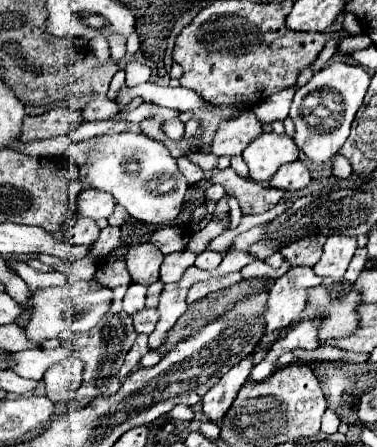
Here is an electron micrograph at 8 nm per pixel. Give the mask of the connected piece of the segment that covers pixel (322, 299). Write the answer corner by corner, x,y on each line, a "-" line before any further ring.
341,280
341,282
333,282
333,284
321,284
321,286
313,286
313,290
309,290
309,302
305,306
305,314
301,314
301,318
293,320
289,326
285,326
279,334
277,334
277,340
283,338
291,328
295,328
299,322
307,320
311,314
315,314
317,310
325,310
325,318
323,318
323,324
319,328
319,346
327,344
329,340
333,338
347,338
349,334
355,334
357,332
357,326
359,326
359,320
361,316
357,314
357,306
361,304
361,294
357,294
357,288
355,284
347,282
347,280

